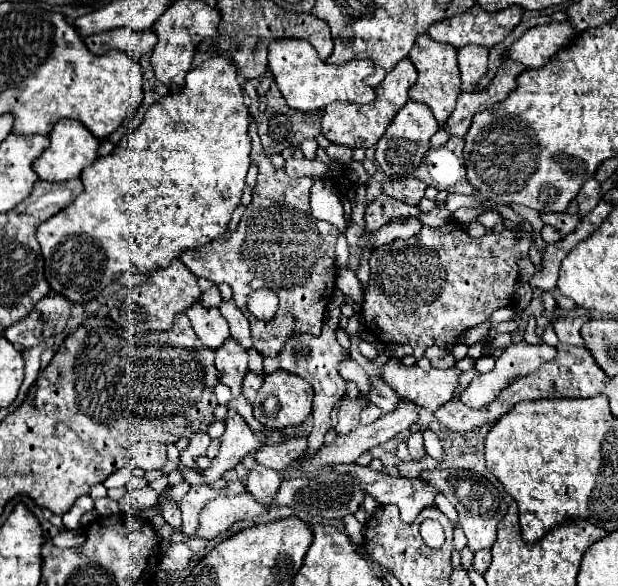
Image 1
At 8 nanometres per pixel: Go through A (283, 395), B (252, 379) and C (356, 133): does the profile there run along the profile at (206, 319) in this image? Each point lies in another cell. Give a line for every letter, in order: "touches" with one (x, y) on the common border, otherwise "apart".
A: apart
B: apart
C: apart

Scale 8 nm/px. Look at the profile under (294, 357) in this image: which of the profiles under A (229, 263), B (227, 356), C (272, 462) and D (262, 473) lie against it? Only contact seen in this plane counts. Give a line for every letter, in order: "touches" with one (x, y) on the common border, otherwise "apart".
A: touches (307, 332)
B: apart
C: touches (307, 445)
D: apart

